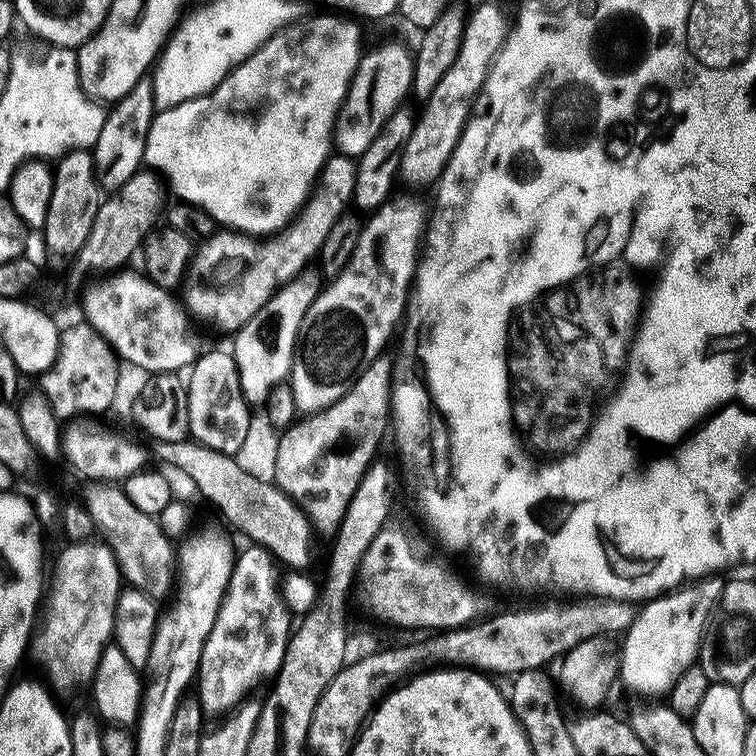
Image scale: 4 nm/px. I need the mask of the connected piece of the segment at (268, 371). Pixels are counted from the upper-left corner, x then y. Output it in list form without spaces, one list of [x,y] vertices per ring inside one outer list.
[[[309,266],[292,280],[281,283],[277,287],[276,293],[266,302],[266,306],[262,306],[262,310],[258,310],[258,314],[254,314],[254,318],[250,318],[250,322],[246,322],[239,332],[235,333],[236,348],[234,347],[234,355],[236,369],[240,375],[244,401],[249,406],[256,406],[256,404],[260,404],[260,406],[267,405],[268,395],[274,385],[285,383],[289,379],[292,360],[296,357],[296,342],[300,339],[300,327],[320,291],[322,291],[321,273],[315,267]]]

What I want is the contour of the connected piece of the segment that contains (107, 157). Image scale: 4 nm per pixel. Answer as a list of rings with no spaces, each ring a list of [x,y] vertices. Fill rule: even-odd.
[[[146,74],[134,85],[130,94],[111,105],[104,117],[102,134],[91,149],[92,162],[96,166],[96,181],[105,193],[111,194],[121,188],[144,164],[146,138],[152,125],[152,117],[157,111],[156,100],[152,97],[152,76]]]

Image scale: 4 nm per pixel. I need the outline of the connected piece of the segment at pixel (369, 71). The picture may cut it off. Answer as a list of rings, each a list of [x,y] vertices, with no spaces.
[[[384,44],[373,52],[365,51],[360,58],[360,64],[356,67],[356,73],[352,79],[352,85],[348,88],[348,96],[344,105],[340,108],[340,114],[336,118],[334,129],[334,144],[345,156],[358,158],[374,142],[374,138],[384,129],[384,124],[396,113],[397,108],[405,103],[404,95],[407,97],[412,90],[412,66],[414,56],[400,44]]]

